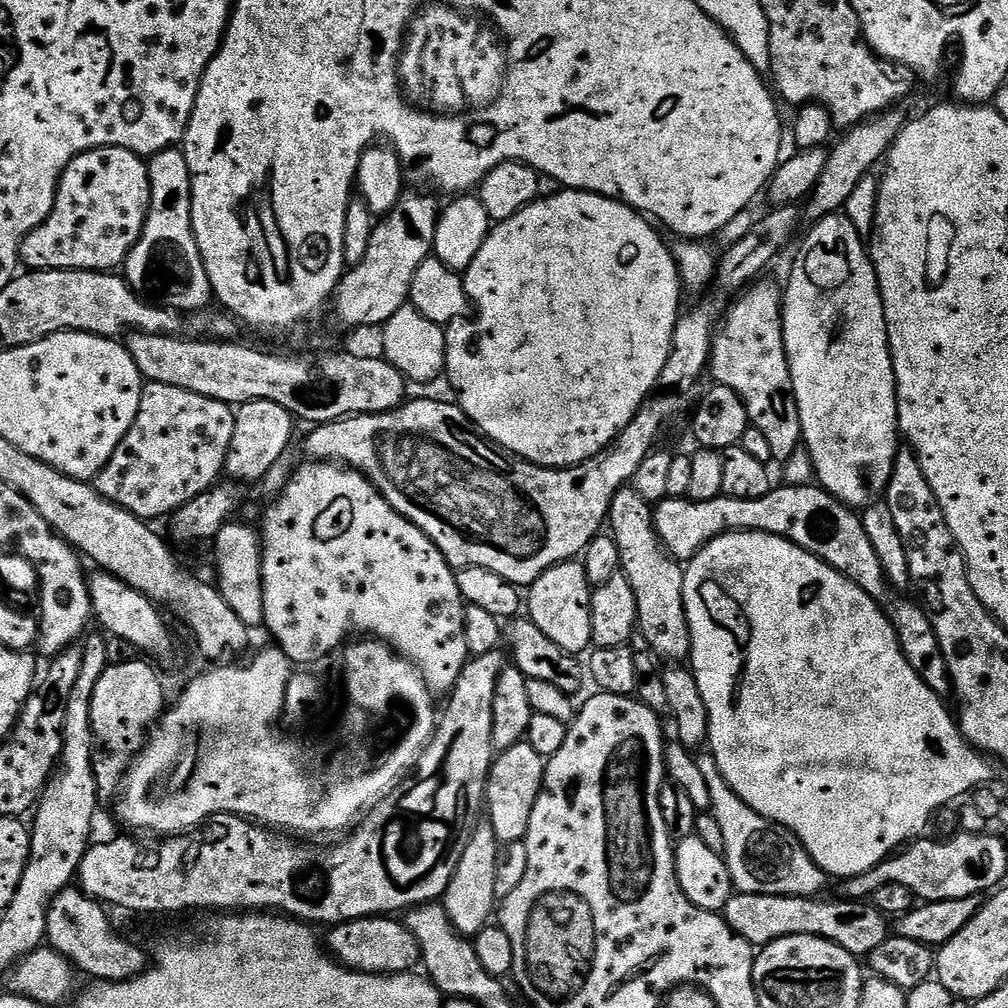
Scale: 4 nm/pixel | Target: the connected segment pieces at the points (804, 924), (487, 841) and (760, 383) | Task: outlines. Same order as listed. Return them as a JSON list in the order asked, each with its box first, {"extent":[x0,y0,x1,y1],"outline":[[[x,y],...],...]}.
[{"extent":[722,894,890,958],"outline":[[[734,894],[722,913],[737,936],[753,946],[763,946],[787,936],[817,936],[842,946],[851,956],[866,958],[890,935],[890,920],[868,902],[853,902],[847,898],[824,900],[806,896],[763,896]]]},{"extent":[442,822,500,938],"outline":[[[487,822],[477,824],[472,831],[470,842],[466,842],[466,851],[462,854],[462,862],[458,862],[458,870],[454,878],[450,878],[450,886],[446,886],[442,903],[450,922],[465,938],[475,938],[493,919],[494,909],[498,901],[494,894],[494,866],[498,858],[500,844],[496,839],[492,825]]]},{"extent":[710,284,802,462],"outline":[[[759,284],[749,287],[731,305],[718,335],[712,341],[710,376],[715,383],[734,390],[738,398],[742,398],[748,411],[748,423],[766,434],[773,461],[785,462],[796,448],[801,447],[802,437],[784,345],[782,292],[772,284]]]}]

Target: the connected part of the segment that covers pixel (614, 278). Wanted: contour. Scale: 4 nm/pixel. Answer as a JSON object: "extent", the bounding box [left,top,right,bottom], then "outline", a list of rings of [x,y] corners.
{"extent":[446,190,682,468],"outline":[[[561,190],[554,198],[537,198],[528,204],[514,218],[499,221],[489,231],[482,250],[474,254],[474,262],[463,272],[464,289],[469,301],[477,308],[476,321],[461,318],[447,325],[446,338],[446,380],[452,383],[454,391],[460,395],[459,407],[473,425],[493,444],[500,444],[508,452],[520,456],[541,468],[572,468],[575,464],[585,464],[618,438],[622,430],[634,418],[634,414],[649,396],[652,395],[658,374],[666,366],[666,358],[672,349],[672,335],[676,322],[682,315],[680,292],[682,281],[676,259],[672,257],[671,247],[651,228],[653,225],[641,213],[623,200],[612,200],[593,192]]]}

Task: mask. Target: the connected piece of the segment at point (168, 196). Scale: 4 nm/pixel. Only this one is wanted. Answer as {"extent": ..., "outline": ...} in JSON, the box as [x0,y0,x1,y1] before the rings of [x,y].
{"extent":[122,147,214,314],"outline":[[[179,147],[157,152],[147,161],[147,165],[152,201],[142,234],[130,250],[128,259],[122,265],[123,275],[130,287],[144,300],[159,301],[163,307],[181,314],[200,312],[208,303],[213,303],[214,293],[210,278],[206,274],[204,259],[198,250],[196,235],[192,229],[192,175],[190,174],[190,166],[186,166],[186,158]]]}

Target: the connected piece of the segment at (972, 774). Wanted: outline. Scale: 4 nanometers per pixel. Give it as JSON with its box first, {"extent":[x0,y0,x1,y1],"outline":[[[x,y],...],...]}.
{"extent":[684,532,993,878],"outline":[[[728,532],[724,536],[714,538],[693,560],[687,561],[684,568],[684,605],[686,606],[686,618],[692,635],[690,670],[696,675],[698,690],[702,690],[702,702],[706,702],[706,710],[708,711],[707,747],[710,749],[712,757],[718,762],[718,770],[722,770],[722,778],[726,778],[726,782],[734,790],[734,794],[738,794],[738,798],[742,798],[742,802],[746,802],[746,806],[750,806],[755,812],[762,814],[770,822],[780,824],[786,830],[793,832],[810,854],[812,861],[829,877],[851,878],[860,876],[864,872],[869,872],[871,868],[887,860],[901,846],[915,841],[923,833],[920,831],[931,822],[932,815],[939,808],[946,807],[951,800],[956,800],[959,796],[967,797],[975,788],[983,788],[993,783],[993,761],[985,756],[983,752],[977,752],[968,743],[965,736],[960,733],[960,725],[954,719],[953,713],[952,716],[948,713],[948,708],[944,705],[947,703],[941,697],[936,696],[934,690],[930,690],[930,686],[926,686],[926,682],[922,682],[922,678],[918,678],[918,674],[914,674],[914,669],[910,667],[910,662],[906,662],[906,654],[902,654],[900,643],[898,642],[898,634],[894,630],[892,623],[888,621],[888,614],[883,607],[877,604],[873,596],[866,594],[866,590],[862,590],[857,584],[850,582],[850,578],[846,578],[841,572],[834,570],[826,562],[819,560],[814,554],[802,550],[794,542],[790,542],[781,536],[766,534],[765,532]]]}

